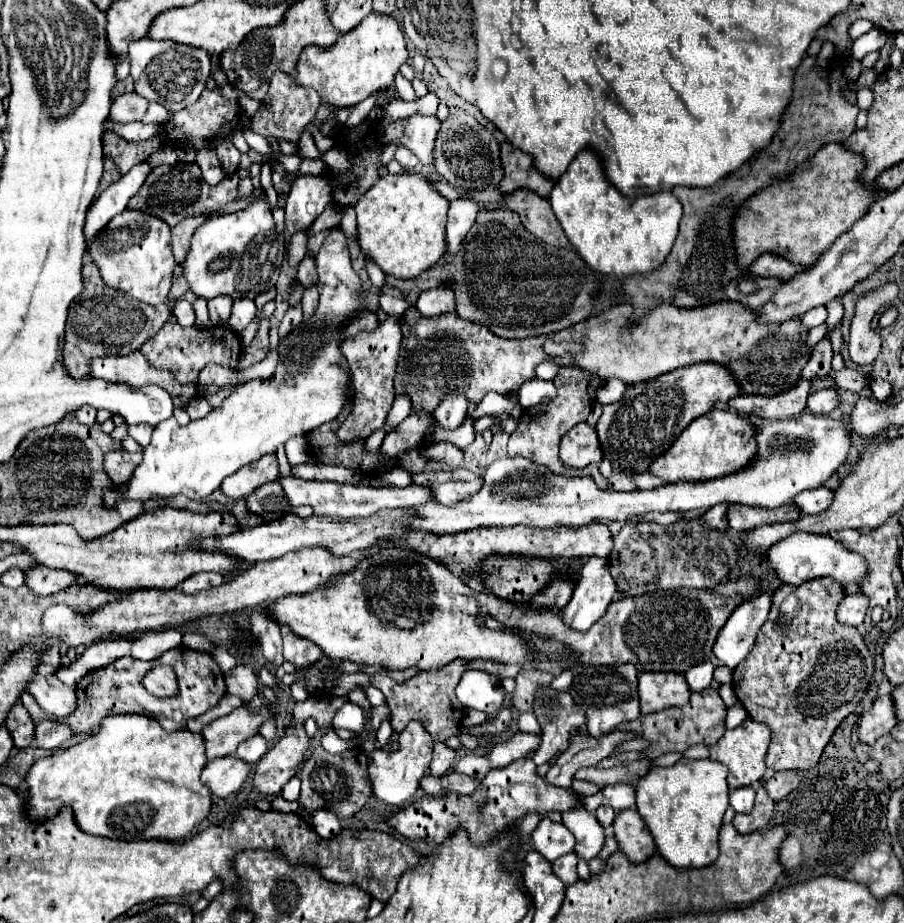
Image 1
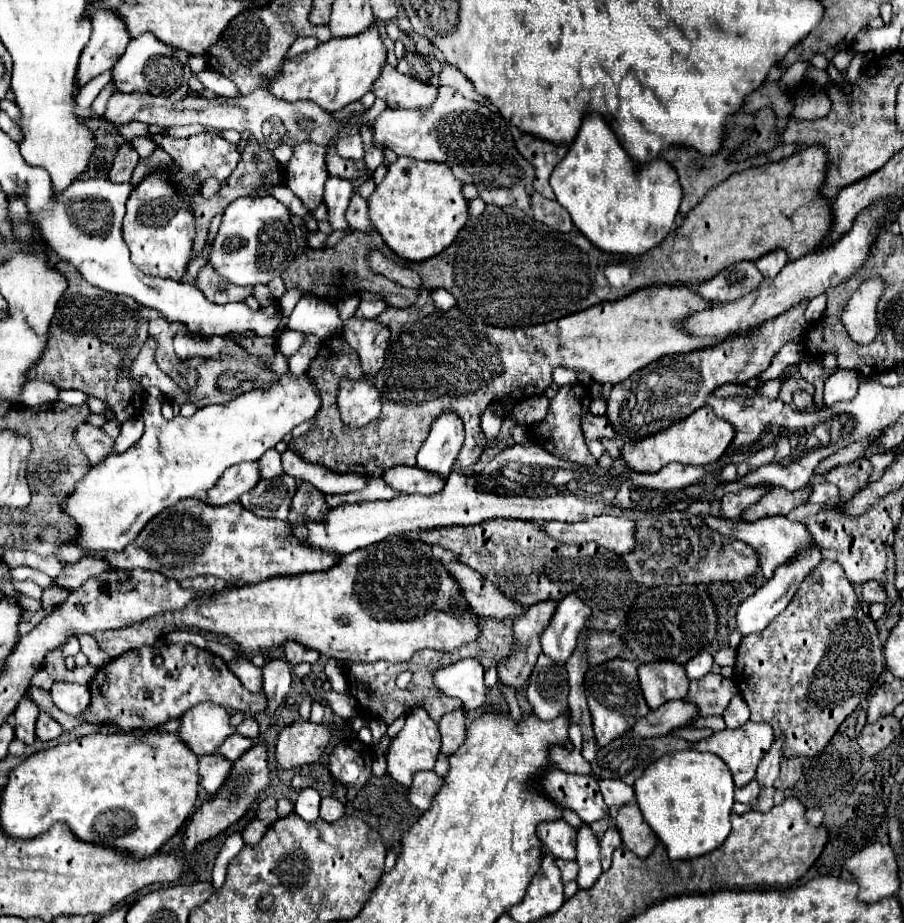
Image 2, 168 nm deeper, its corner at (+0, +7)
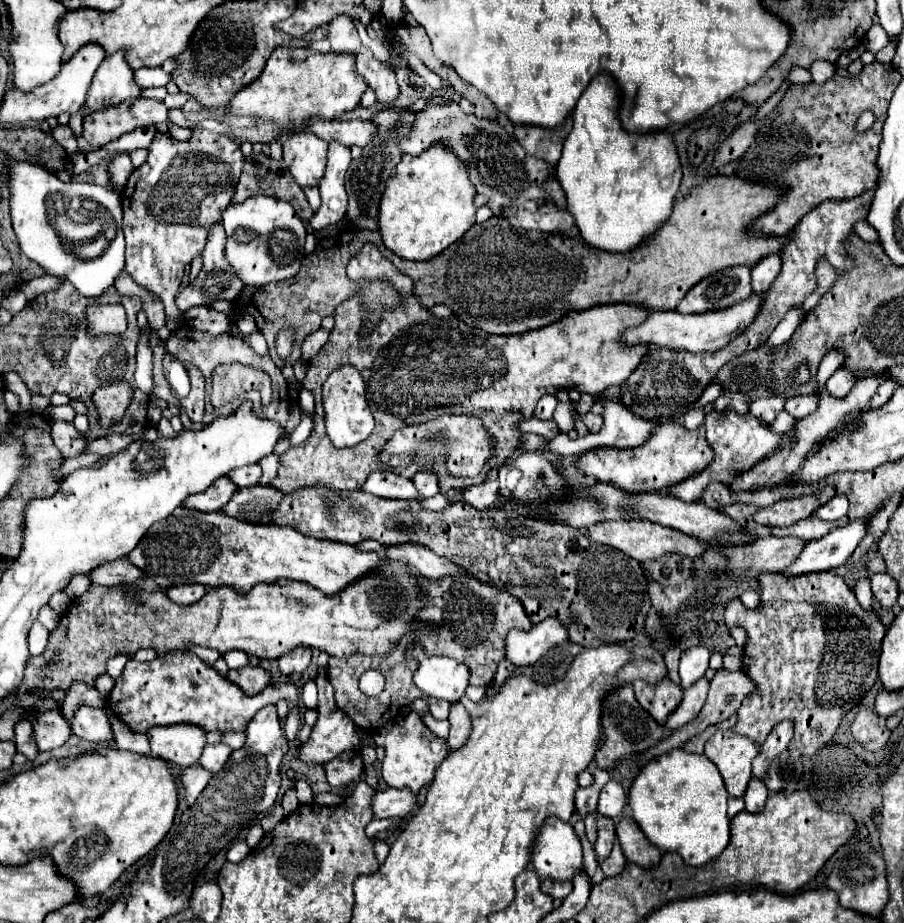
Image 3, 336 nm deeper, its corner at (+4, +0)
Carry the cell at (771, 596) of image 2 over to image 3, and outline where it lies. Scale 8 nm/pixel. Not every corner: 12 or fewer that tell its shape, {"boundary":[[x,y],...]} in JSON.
{"boundary":[[853,520],[807,542],[783,574],[833,570],[851,558],[867,534]]}

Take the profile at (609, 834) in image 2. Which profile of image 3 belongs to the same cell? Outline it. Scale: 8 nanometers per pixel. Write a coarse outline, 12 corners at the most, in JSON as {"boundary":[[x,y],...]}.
{"boundary":[[615,842],[609,860],[601,864],[607,878],[619,876],[627,860]]}

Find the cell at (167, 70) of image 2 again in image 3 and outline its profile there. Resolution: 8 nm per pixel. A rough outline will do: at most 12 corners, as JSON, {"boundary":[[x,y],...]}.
{"boundary":[[121,52],[97,68],[85,108],[95,112],[137,98],[141,88]]}

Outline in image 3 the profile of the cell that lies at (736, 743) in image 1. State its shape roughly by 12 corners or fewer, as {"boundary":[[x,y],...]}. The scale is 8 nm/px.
{"boundary":[[717,730],[705,756],[727,792],[745,794],[759,746],[733,730]]}

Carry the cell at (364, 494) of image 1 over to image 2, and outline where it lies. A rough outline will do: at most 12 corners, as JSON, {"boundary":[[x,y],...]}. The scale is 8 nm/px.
{"boundary":[[269,449],[261,457],[261,477],[283,475],[281,455]]}

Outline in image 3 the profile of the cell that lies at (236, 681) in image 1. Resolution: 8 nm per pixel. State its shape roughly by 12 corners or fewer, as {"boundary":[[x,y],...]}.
{"boundary":[[261,666],[229,670],[227,678],[247,696],[271,684],[271,674]]}

